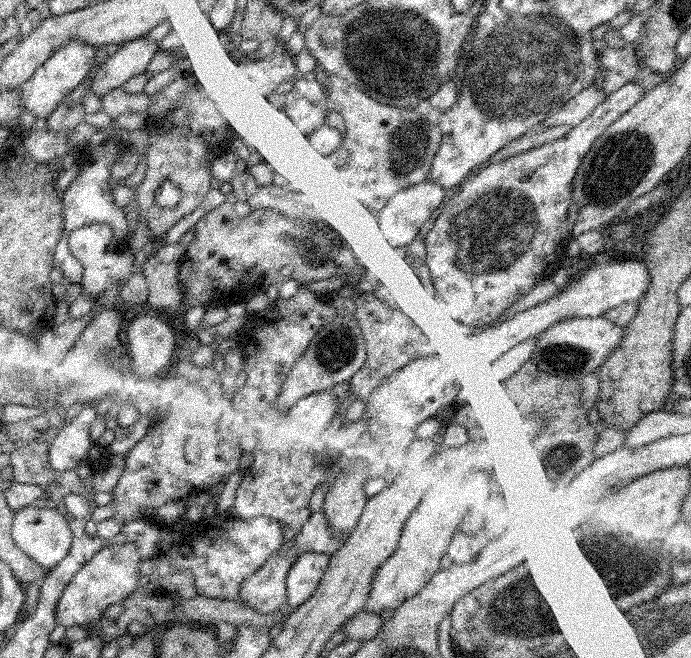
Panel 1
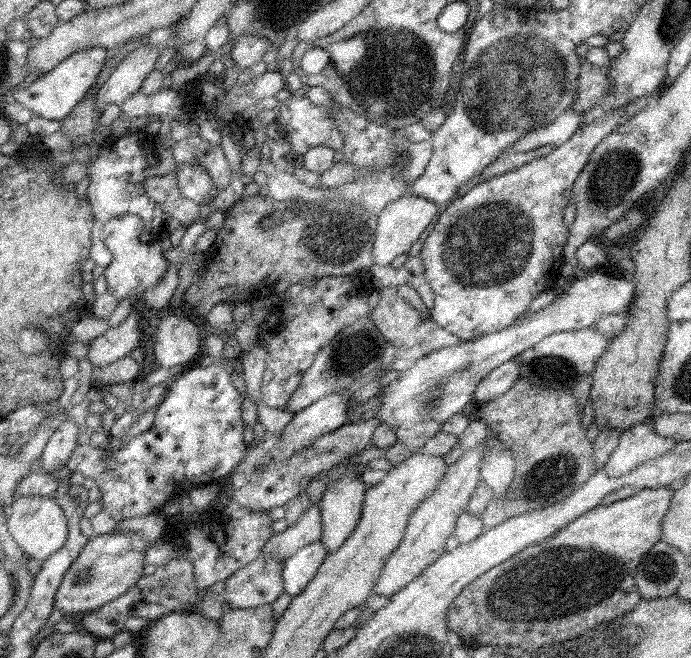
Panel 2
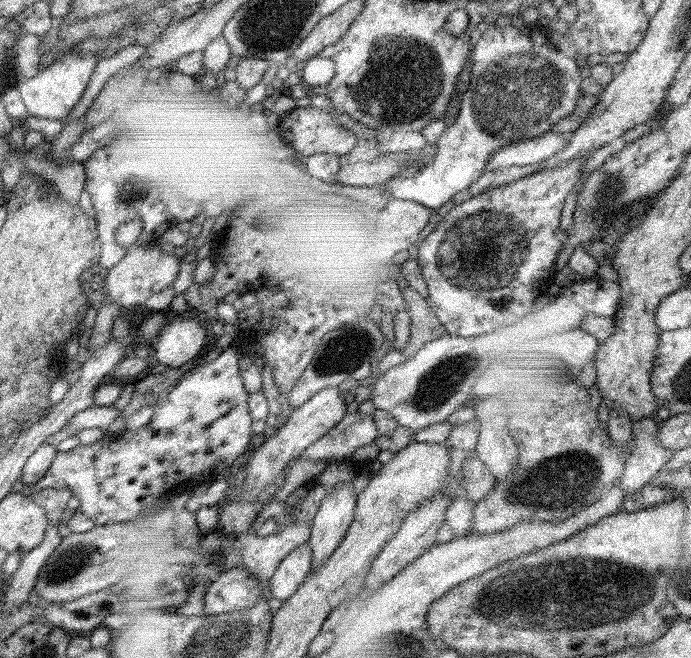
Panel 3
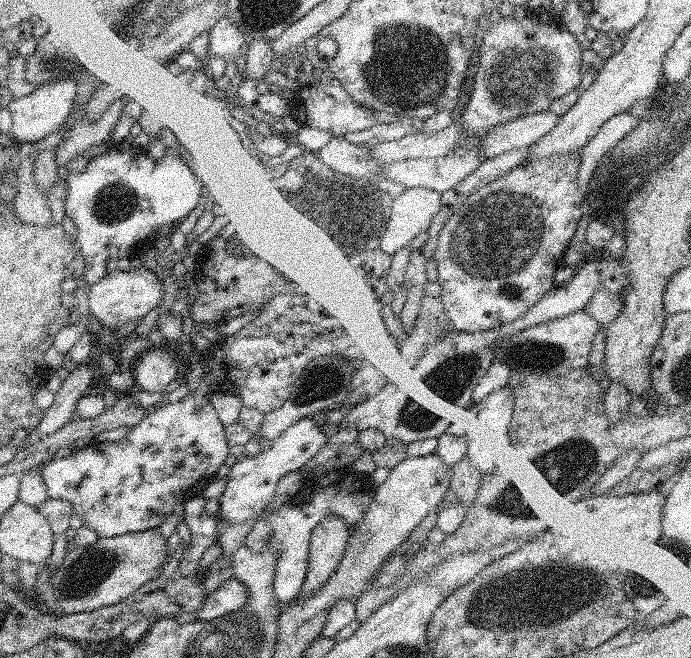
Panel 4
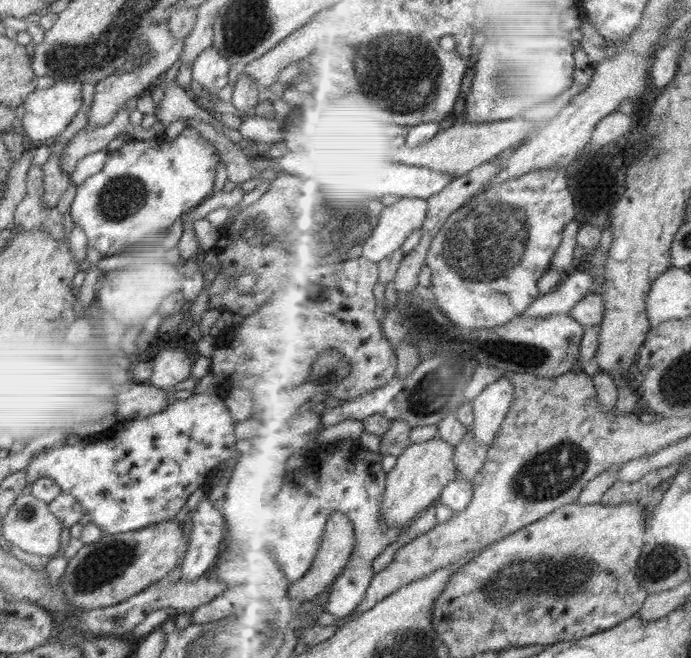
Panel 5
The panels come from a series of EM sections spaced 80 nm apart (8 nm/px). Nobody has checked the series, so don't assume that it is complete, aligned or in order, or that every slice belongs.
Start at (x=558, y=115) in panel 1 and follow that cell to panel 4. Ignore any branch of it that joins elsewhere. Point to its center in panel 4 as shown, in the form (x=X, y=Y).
(x=525, y=131)

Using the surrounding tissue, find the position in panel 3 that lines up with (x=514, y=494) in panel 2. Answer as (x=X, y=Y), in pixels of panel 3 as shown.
(x=521, y=493)

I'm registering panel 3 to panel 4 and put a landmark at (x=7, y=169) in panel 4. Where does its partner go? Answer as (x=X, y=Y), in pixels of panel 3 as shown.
(x=22, y=156)

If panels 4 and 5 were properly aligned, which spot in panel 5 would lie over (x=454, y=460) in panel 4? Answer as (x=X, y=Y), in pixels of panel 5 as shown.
(x=460, y=447)

